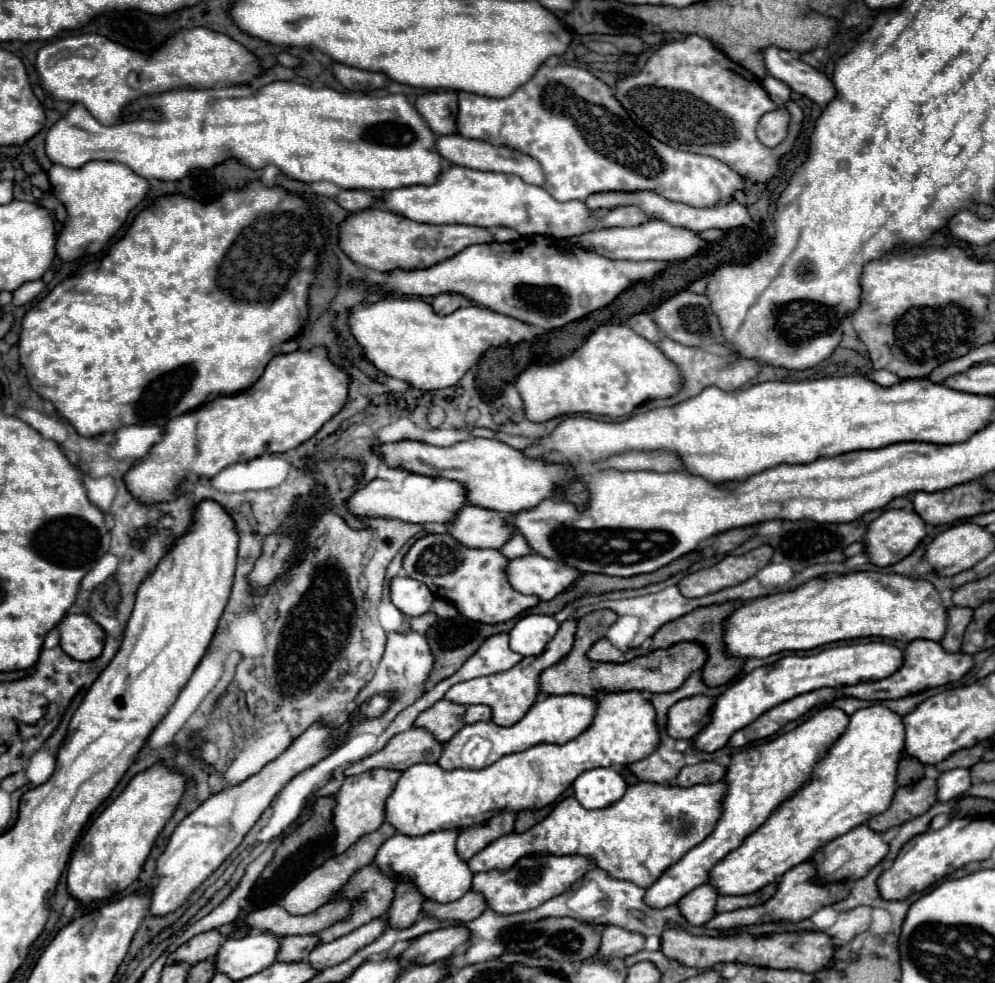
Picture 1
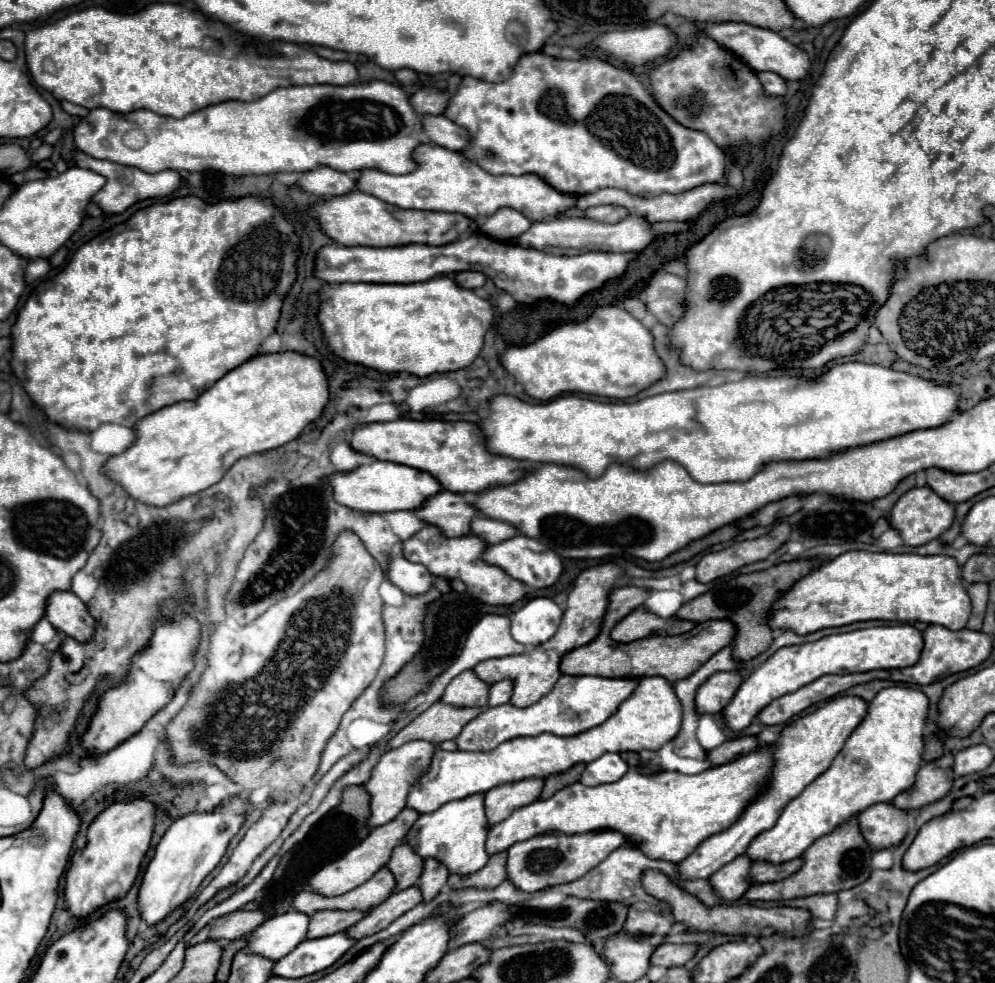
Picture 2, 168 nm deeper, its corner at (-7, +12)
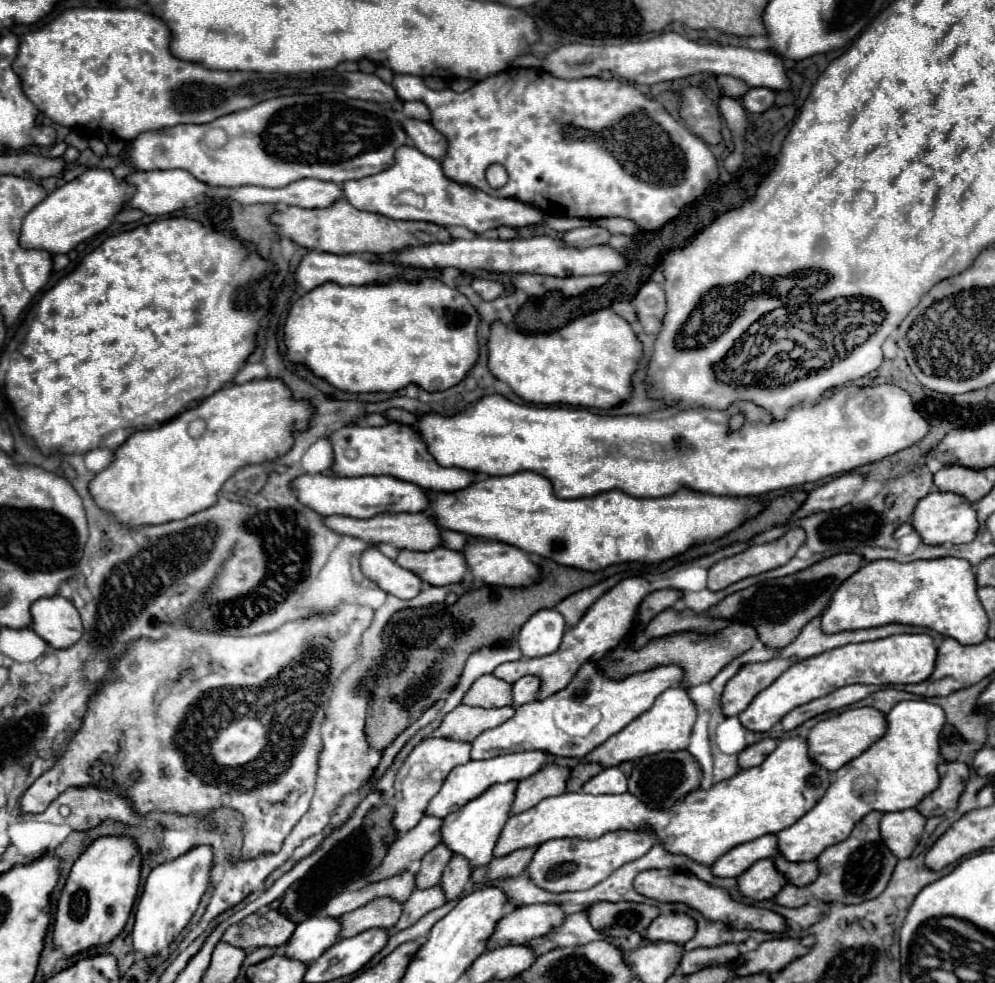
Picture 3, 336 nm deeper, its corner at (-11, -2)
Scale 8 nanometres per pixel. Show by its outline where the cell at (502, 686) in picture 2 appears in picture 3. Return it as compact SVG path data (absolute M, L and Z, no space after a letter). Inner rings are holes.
M524 676L518 682L514 682L514 708L532 702L538 696L540 690L540 678L538 676Z

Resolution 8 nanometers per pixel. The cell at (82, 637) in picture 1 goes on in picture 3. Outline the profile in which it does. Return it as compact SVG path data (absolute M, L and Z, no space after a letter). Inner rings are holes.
M62 596L36 600L30 614L30 630L34 630L52 648L68 648L82 636L80 614L74 604Z

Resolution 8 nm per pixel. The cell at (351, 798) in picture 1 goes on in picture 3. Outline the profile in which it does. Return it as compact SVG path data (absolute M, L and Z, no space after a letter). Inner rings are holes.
M426 738L410 752L410 756L396 774L396 796L394 796L396 816L392 820L392 826L398 832L408 832L422 820L430 798L438 794L450 770L458 764L470 762L470 750L472 750L470 742L458 742L450 738Z

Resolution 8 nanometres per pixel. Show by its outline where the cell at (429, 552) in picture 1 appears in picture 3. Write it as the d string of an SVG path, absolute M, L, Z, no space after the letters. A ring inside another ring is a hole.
M438 546L428 552L400 550L396 556L396 564L414 572L432 586L446 586L460 582L468 570L462 552L444 546Z

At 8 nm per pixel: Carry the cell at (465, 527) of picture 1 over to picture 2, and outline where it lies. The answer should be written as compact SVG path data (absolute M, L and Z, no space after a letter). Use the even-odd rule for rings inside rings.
M442 490L436 496L428 498L426 504L418 510L418 516L428 524L438 526L446 536L466 536L472 534L472 520L478 512L470 508L470 502L462 494Z

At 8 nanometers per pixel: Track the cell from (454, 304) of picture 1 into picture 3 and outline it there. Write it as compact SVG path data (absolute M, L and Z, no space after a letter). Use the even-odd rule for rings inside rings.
M476 278L472 282L472 288L480 294L482 300L494 300L504 292L504 284L498 280L486 280L486 278Z

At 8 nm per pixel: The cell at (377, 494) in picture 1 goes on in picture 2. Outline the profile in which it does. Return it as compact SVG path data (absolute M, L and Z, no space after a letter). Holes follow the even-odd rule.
M374 462L368 466L358 466L352 472L334 474L330 478L330 484L334 488L334 500L338 504L344 504L356 512L392 512L392 510L414 510L426 496L436 496L442 490L442 484L434 480L428 472L394 464L394 462Z

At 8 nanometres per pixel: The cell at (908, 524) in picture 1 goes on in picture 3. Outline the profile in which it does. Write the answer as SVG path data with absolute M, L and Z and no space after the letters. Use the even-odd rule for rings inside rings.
M930 492L926 498L922 498L914 510L912 526L920 532L922 542L926 544L964 544L972 542L978 534L978 512L974 504L970 504L962 494L954 492Z

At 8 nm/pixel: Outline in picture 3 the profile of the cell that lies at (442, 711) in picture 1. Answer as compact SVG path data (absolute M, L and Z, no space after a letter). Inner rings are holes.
M494 674L480 676L468 694L464 696L464 704L468 706L482 706L482 708L502 708L510 704L510 686L508 682L502 682L500 678L494 678Z

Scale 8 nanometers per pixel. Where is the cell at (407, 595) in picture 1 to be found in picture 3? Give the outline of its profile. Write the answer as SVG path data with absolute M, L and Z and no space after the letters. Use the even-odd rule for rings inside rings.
M370 546L362 552L360 568L384 592L394 594L398 598L414 598L426 586L416 574L398 566L394 560L384 556L376 546Z

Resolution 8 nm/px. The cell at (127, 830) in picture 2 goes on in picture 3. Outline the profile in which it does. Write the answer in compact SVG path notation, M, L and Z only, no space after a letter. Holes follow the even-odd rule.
M104 836L94 840L84 854L74 862L70 876L66 880L66 886L60 894L58 900L58 910L56 910L56 920L52 928L52 942L66 958L90 950L94 946L104 946L110 944L126 926L128 916L132 912L132 904L138 894L138 882L140 882L140 864L142 864L142 854L132 838L126 836Z

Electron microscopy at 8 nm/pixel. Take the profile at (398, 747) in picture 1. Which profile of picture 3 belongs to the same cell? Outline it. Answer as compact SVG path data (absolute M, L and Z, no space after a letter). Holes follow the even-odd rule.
M460 704L456 710L452 710L440 728L432 732L432 736L444 736L444 738L454 738L454 740L466 740L472 742L476 736L482 732L496 728L510 720L514 716L512 706L502 706L502 708L480 708L480 706L466 706Z

